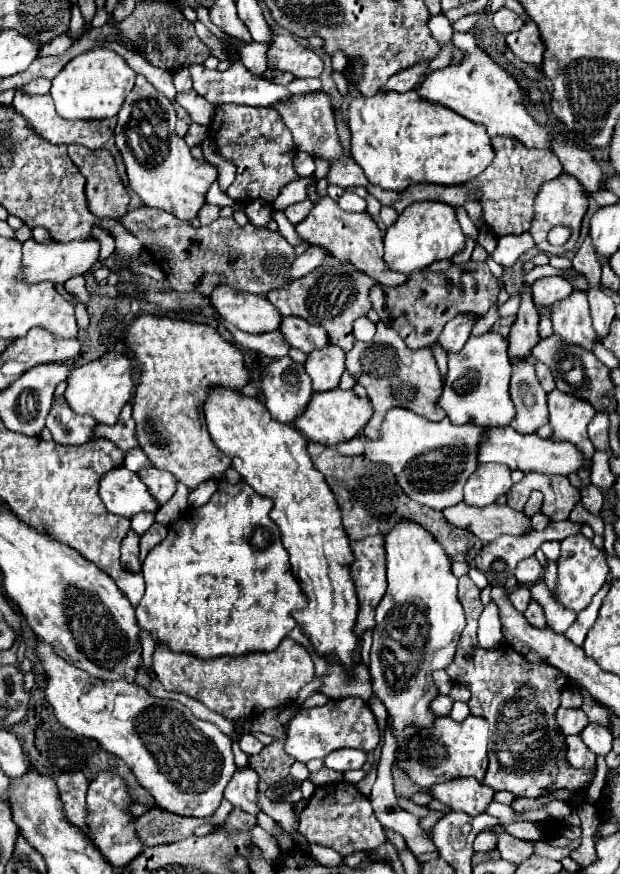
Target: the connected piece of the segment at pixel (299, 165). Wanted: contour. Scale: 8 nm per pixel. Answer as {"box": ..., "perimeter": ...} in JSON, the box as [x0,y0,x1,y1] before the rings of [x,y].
{"box":[295,153,315,177],"perimeter":[[[297,153],[295,155],[295,171],[301,177],[309,177],[315,171],[315,163],[313,157],[307,157],[307,153]]]}

